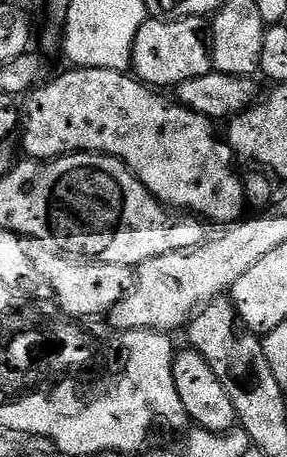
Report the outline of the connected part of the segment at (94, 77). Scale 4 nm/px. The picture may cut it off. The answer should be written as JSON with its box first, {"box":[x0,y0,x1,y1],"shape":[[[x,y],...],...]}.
{"box":[23,67,246,223],"shape":[[[73,67],[68,70],[70,73],[61,73],[54,81],[46,80],[44,83],[38,84],[36,88],[28,94],[27,100],[23,105],[23,133],[25,129],[25,153],[26,158],[35,161],[50,161],[53,157],[64,157],[66,153],[105,153],[109,157],[117,157],[122,161],[136,177],[141,180],[143,187],[147,187],[147,191],[153,197],[156,197],[162,205],[172,207],[177,211],[188,211],[190,214],[196,215],[206,222],[225,221],[224,223],[233,223],[242,216],[241,212],[246,212],[245,203],[245,187],[240,176],[233,174],[233,169],[229,166],[230,158],[221,154],[221,149],[217,146],[217,133],[213,130],[214,122],[203,114],[189,109],[182,105],[180,101],[172,96],[160,97],[156,88],[150,87],[144,81],[137,80],[136,76],[130,75],[125,71],[111,71],[110,69],[82,69]]]}

